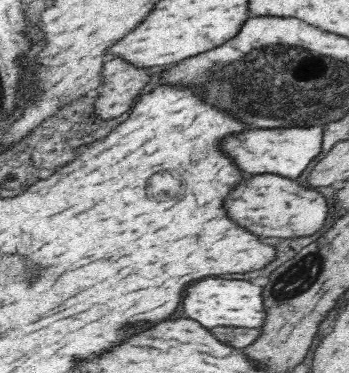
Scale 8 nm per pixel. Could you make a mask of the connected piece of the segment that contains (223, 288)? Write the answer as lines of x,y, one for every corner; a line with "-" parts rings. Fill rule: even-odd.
205,279
193,283
183,299
183,311
187,317
199,321
203,327
247,327
257,329
265,323
265,305
261,299
261,287
249,281
237,279

